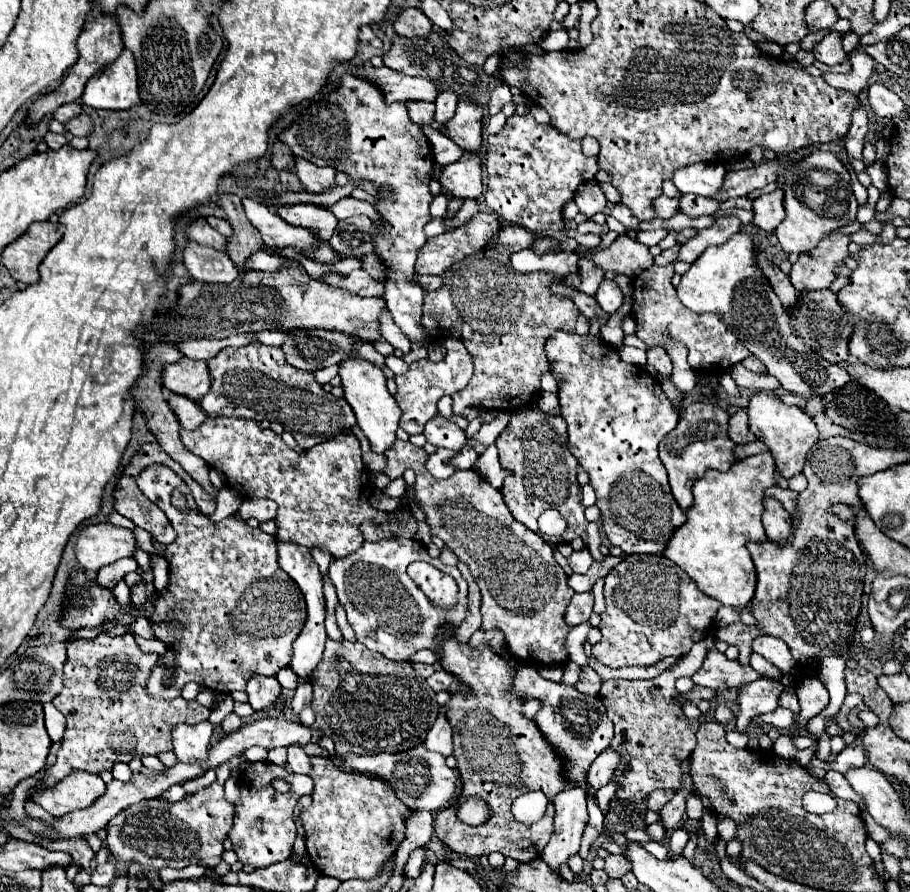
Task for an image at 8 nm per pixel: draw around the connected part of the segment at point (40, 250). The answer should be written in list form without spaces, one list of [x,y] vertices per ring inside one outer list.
[[[49,220],[35,222],[21,238],[3,250],[1,262],[15,280],[23,284],[35,284],[39,280],[39,262],[61,240],[61,236],[63,224],[53,224]]]

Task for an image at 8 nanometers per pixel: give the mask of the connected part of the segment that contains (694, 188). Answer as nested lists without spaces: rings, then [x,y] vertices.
[[[699,162],[695,166],[685,166],[673,174],[673,184],[679,192],[713,196],[721,190],[725,178],[725,166],[713,162]]]

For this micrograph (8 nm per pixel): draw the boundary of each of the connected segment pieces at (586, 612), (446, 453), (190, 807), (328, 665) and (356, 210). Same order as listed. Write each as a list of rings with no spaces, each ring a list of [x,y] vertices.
[[[585,592],[585,594],[575,594],[567,612],[565,612],[565,622],[569,626],[577,626],[585,620],[589,620],[591,612],[593,612],[593,592]]]
[[[437,450],[435,454],[431,454],[429,458],[427,458],[427,464],[425,464],[425,470],[433,476],[433,478],[437,478],[437,480],[443,480],[443,478],[449,478],[455,470],[451,468],[451,466],[447,466],[447,460],[451,458],[451,456],[455,456],[457,452],[453,452],[453,450]]]
[[[241,756],[231,758],[231,762],[221,764],[216,771],[216,780],[207,788],[199,790],[193,796],[169,806],[161,800],[143,800],[121,810],[107,824],[107,848],[113,858],[125,864],[137,860],[143,868],[161,870],[161,868],[185,868],[189,864],[203,864],[215,868],[221,862],[223,842],[233,826],[235,810],[225,800],[224,784],[230,777],[233,767],[238,767]]]
[[[327,640],[325,654],[319,666],[311,674],[313,684],[313,710],[317,720],[307,726],[311,730],[321,730],[321,734],[329,736],[335,742],[337,754],[379,754],[379,752],[405,752],[421,742],[425,742],[425,734],[433,726],[435,718],[441,712],[441,706],[435,700],[435,692],[429,688],[425,678],[421,678],[409,662],[387,660],[385,656],[371,652],[367,646],[359,642],[333,642]]]
[[[343,198],[339,200],[337,204],[333,206],[327,206],[339,220],[345,220],[345,218],[351,218],[351,216],[369,216],[373,220],[373,224],[381,226],[381,216],[377,214],[375,206],[369,204],[369,202],[363,202],[363,200],[355,200],[355,198]]]

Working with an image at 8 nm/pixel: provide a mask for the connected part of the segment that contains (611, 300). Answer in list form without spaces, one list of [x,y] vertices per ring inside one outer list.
[[[603,280],[601,286],[597,288],[597,294],[595,294],[599,306],[607,312],[607,314],[613,314],[621,308],[623,304],[623,292],[621,288],[613,282],[613,280]]]

